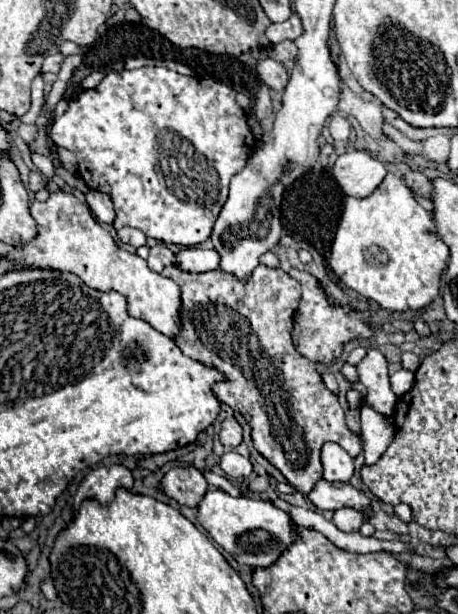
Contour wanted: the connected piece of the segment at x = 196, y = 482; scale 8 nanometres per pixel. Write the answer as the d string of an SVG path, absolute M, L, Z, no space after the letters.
M183 465L183 467L173 467L165 477L163 477L163 491L175 499L181 505L187 507L197 507L201 497L205 495L209 483L203 477L203 473L193 467L193 465Z

